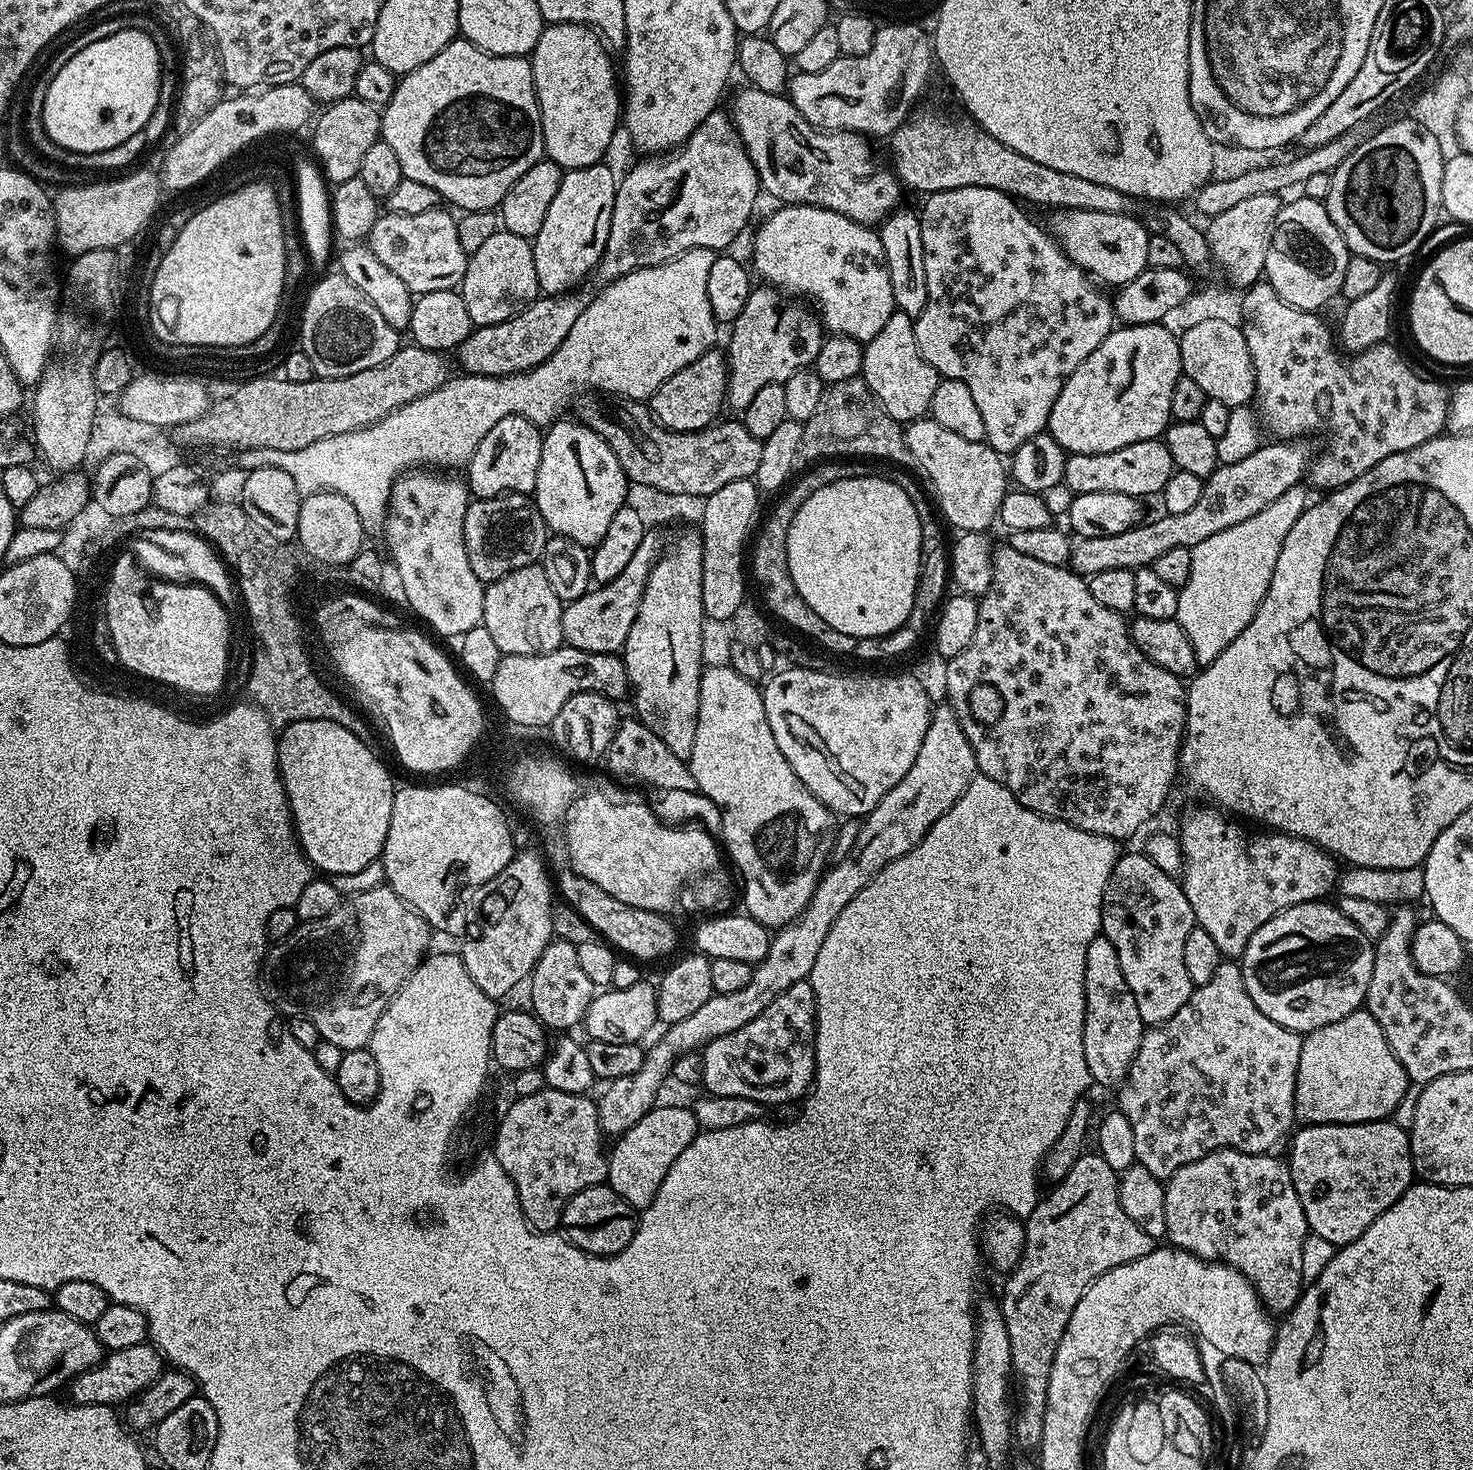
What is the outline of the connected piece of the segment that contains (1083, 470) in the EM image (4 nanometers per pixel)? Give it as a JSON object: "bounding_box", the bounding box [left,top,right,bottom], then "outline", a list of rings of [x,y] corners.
{"bounding_box":[1064,439,1174,498],"outline":[[[1163,439],[1134,442],[1134,446],[1122,446],[1122,450],[1110,450],[1106,454],[1071,454],[1066,462],[1064,484],[1073,492],[1094,494],[1098,490],[1110,490],[1110,494],[1130,494],[1137,498],[1163,493],[1166,482],[1174,471],[1170,450]]]}

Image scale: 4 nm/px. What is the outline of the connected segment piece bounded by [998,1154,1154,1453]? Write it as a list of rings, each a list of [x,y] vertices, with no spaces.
[[[1083,1154],[1074,1162],[1070,1172],[1052,1188],[1053,1192],[1045,1195],[1036,1203],[1036,1208],[1026,1218],[1024,1224],[1024,1255],[1017,1266],[1010,1272],[1004,1284],[1004,1297],[998,1303],[1006,1318],[1006,1331],[1010,1333],[1012,1351],[1012,1370],[1014,1373],[1014,1415],[1012,1435],[1017,1449],[1035,1453],[1042,1442],[1042,1425],[1046,1423],[1046,1390],[1050,1390],[1050,1366],[1054,1366],[1054,1354],[1078,1298],[1086,1294],[1088,1285],[1097,1280],[1106,1270],[1134,1262],[1154,1247],[1154,1237],[1146,1234],[1122,1210],[1118,1198],[1120,1178],[1099,1154]]]

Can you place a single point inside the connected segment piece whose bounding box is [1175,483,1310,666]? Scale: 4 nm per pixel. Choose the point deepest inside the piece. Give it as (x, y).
(1229, 573)

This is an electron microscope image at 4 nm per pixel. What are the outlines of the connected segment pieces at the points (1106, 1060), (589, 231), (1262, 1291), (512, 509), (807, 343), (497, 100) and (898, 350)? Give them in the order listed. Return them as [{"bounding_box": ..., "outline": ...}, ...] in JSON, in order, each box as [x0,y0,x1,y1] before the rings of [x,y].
[{"bounding_box":[1082,935,1146,1089],"outline":[[[1098,935],[1086,950],[1086,1018],[1082,1034],[1082,1050],[1086,1050],[1086,1066],[1093,1081],[1104,1088],[1115,1089],[1128,1077],[1134,1054],[1142,1042],[1146,1025],[1138,1014],[1138,1002],[1122,978],[1122,962],[1118,962],[1118,950],[1104,935]]]},{"bounding_box":[531,162,618,296],"outline":[[[601,162],[564,172],[558,194],[554,194],[550,210],[546,210],[542,230],[538,230],[531,241],[534,270],[538,270],[538,286],[545,296],[563,296],[583,285],[587,281],[584,279],[595,273],[596,264],[604,257],[618,183],[617,173],[612,173],[606,165]]]},{"bounding_box":[1164,1148,1309,1314],"outline":[[[1220,1148],[1216,1152],[1206,1154],[1206,1158],[1198,1158],[1198,1162],[1190,1162],[1169,1176],[1164,1185],[1164,1197],[1166,1198],[1166,1230],[1168,1231],[1167,1239],[1173,1245],[1200,1260],[1210,1260],[1217,1264],[1227,1264],[1229,1268],[1238,1270],[1254,1286],[1254,1290],[1260,1295],[1260,1301],[1263,1302],[1269,1313],[1279,1314],[1288,1313],[1298,1302],[1301,1292],[1306,1287],[1306,1281],[1302,1278],[1302,1246],[1309,1236],[1308,1223],[1306,1214],[1302,1210],[1302,1202],[1298,1202],[1298,1190],[1294,1190],[1294,1178],[1290,1174],[1287,1163],[1283,1159],[1275,1160],[1275,1155],[1265,1154],[1246,1154],[1236,1148]]]},{"bounding_box":[464,492,550,586],"outline":[[[507,492],[494,498],[473,499],[466,510],[464,537],[466,558],[485,586],[522,566],[539,561],[550,533],[535,499],[522,492]]]},{"bounding_box":[726,286,826,414],"outline":[[[756,286],[753,287],[750,298],[746,298],[746,306],[742,306],[742,314],[738,314],[736,321],[731,324],[728,336],[728,352],[726,351],[726,363],[728,365],[728,390],[726,393],[726,404],[730,409],[733,408],[733,413],[740,414],[746,406],[750,406],[750,401],[753,400],[754,394],[758,394],[758,390],[762,390],[762,386],[770,386],[771,384],[784,384],[790,377],[799,372],[811,369],[818,358],[818,350],[824,345],[826,339],[825,329],[820,323],[820,317],[811,307],[803,308],[801,301],[796,298],[785,298],[777,289],[771,286]]]},{"bounding_box":[380,38,544,212],"outline":[[[457,38],[430,62],[399,77],[394,98],[382,110],[380,134],[394,150],[404,178],[414,178],[435,190],[441,201],[449,200],[464,212],[495,209],[510,186],[544,156],[540,107],[534,90],[532,62],[528,56],[495,56]]]},{"bounding_box":[862,311,942,422],"outline":[[[898,311],[893,312],[886,326],[882,326],[882,330],[864,344],[862,378],[866,386],[870,386],[882,410],[901,422],[919,420],[928,412],[930,398],[934,398],[934,390],[938,390],[942,379],[918,350],[913,317]]]}]

